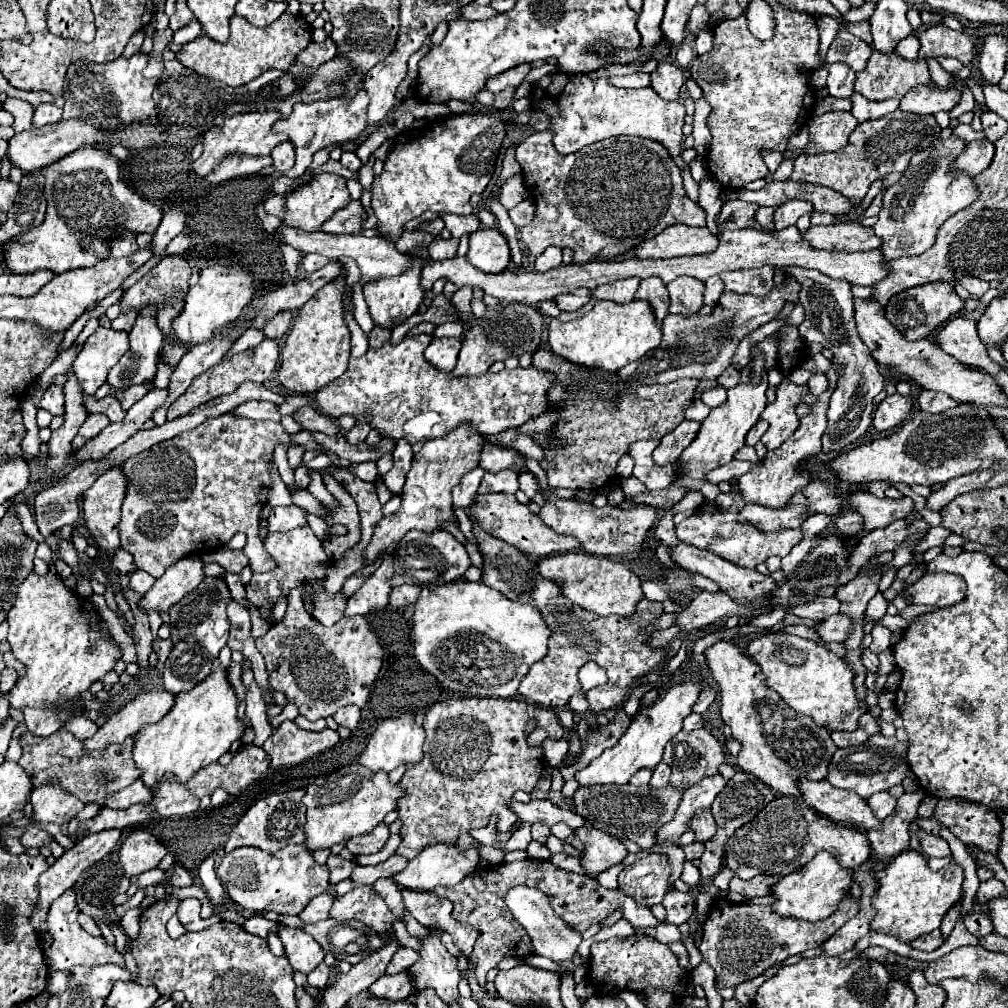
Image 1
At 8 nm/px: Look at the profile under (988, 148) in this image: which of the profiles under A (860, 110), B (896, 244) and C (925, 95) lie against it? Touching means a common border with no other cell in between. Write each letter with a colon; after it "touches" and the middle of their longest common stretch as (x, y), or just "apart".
A: apart
B: touches (961, 168)
C: apart

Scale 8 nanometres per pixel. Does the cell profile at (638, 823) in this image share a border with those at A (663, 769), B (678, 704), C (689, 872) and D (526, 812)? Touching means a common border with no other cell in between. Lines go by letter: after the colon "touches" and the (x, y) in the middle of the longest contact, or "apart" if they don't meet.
A: touches (658, 787)
B: touches (604, 783)
C: apart
D: touches (579, 815)

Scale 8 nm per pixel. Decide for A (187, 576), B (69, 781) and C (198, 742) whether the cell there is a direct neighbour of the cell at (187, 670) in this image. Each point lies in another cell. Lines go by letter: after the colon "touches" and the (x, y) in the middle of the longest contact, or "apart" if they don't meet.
A: touches (187, 592)
B: apart
C: touches (194, 685)

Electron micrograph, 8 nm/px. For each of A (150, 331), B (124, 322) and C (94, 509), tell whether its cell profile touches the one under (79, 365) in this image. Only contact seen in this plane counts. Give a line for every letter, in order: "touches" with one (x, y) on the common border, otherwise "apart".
A: touches (119, 358)
B: touches (120, 330)
C: apart

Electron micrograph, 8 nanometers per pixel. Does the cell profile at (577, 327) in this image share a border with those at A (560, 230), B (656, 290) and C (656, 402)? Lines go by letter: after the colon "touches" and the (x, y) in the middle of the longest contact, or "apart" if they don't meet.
A: apart
B: touches (651, 309)
C: touches (578, 363)

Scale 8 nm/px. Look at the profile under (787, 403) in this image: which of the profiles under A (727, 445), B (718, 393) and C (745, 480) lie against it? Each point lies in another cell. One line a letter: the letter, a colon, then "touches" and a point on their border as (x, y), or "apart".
A: touches (762, 411)
B: apart
C: touches (787, 439)

